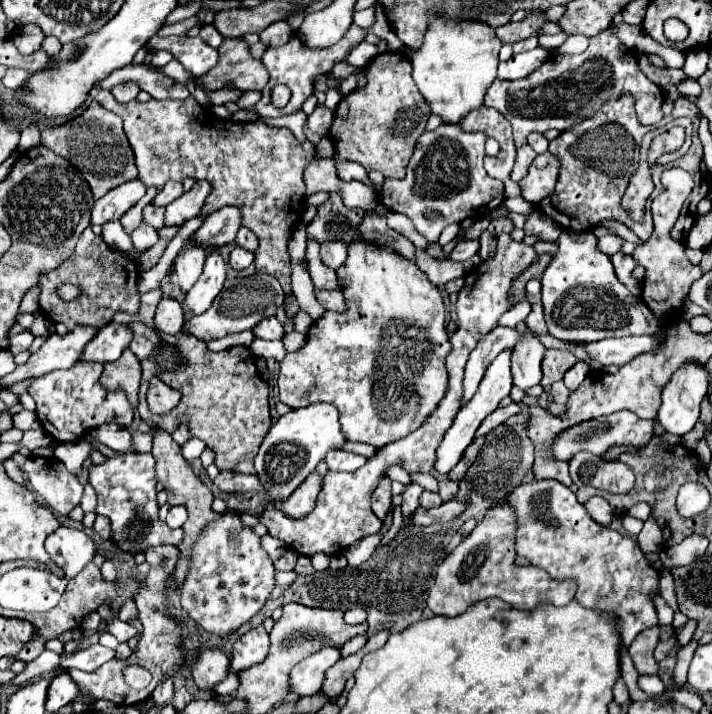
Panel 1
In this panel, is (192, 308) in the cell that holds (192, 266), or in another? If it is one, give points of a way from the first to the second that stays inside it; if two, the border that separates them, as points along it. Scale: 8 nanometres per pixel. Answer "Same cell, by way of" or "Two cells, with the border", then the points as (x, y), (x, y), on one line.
Two cells, with the border (184, 295), (192, 289), (203, 273), (203, 266), (207, 256)

